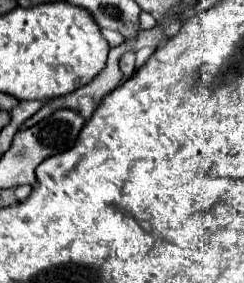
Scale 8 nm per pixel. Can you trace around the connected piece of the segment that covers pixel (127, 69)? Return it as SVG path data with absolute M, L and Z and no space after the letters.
M128 51L128 53L124 53L122 55L122 59L120 59L120 69L122 69L122 73L124 73L124 77L128 79L128 77L132 77L132 73L134 73L134 53L132 51Z

